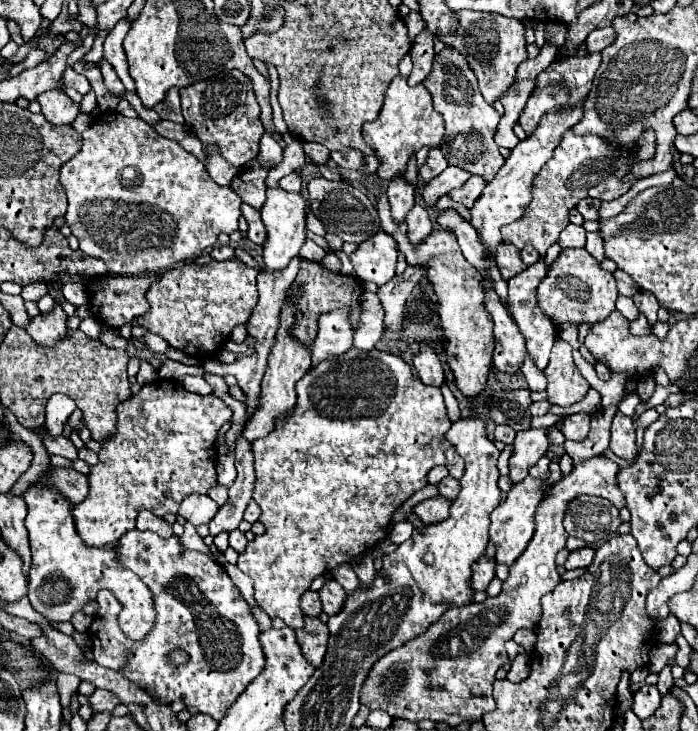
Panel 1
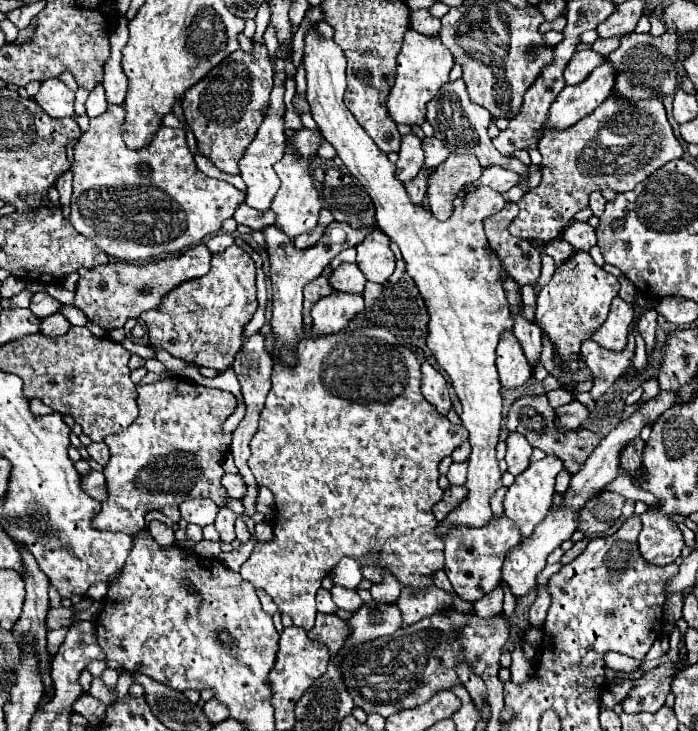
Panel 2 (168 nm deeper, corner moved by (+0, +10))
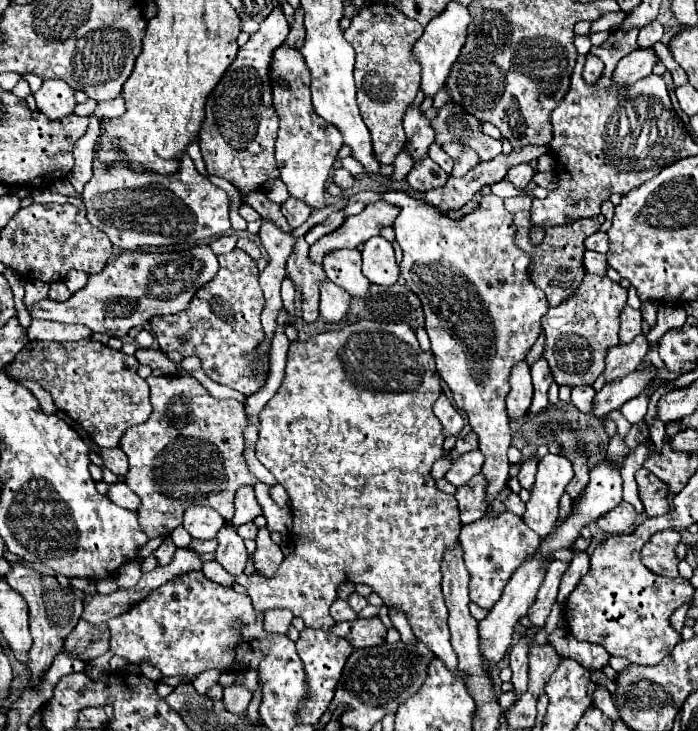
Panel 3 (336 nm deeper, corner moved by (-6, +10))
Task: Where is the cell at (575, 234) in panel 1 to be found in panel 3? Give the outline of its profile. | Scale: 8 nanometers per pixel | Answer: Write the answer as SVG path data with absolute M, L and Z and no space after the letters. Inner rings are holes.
M606 232L590 234L590 236L584 240L584 246L586 246L586 250L596 250L596 252L600 252L600 254L606 254L606 252L608 252L608 234L606 234Z

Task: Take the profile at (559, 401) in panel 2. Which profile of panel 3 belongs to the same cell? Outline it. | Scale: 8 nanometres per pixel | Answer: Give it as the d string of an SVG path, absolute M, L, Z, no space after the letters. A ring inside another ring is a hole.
M576 386L572 388L572 404L582 410L582 412L590 412L592 410L592 398L594 398L594 388L592 386Z

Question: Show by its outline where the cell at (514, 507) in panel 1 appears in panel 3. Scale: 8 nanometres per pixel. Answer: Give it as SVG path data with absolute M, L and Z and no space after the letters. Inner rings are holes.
M546 454L538 462L536 482L530 490L530 500L526 502L526 512L522 516L532 530L554 528L558 520L558 500L572 476L572 464L564 456Z

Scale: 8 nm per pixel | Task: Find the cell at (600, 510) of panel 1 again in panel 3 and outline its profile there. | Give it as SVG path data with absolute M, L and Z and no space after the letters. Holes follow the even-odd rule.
M620 502L614 510L610 510L600 520L596 520L596 524L608 534L622 534L634 526L636 518L638 518L638 514L636 514L634 506L628 502Z

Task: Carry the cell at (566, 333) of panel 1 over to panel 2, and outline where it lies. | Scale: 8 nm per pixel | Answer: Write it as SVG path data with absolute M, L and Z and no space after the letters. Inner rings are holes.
M594 340L582 344L582 358L594 376L594 388L590 390L594 401L632 366L632 356L628 352L606 350L598 346Z

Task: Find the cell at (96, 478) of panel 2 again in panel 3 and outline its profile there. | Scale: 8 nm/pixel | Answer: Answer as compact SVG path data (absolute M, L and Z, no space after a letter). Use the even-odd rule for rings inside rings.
M122 480L108 486L108 498L126 510L136 510L140 504L140 498L136 494L132 494L132 490Z

